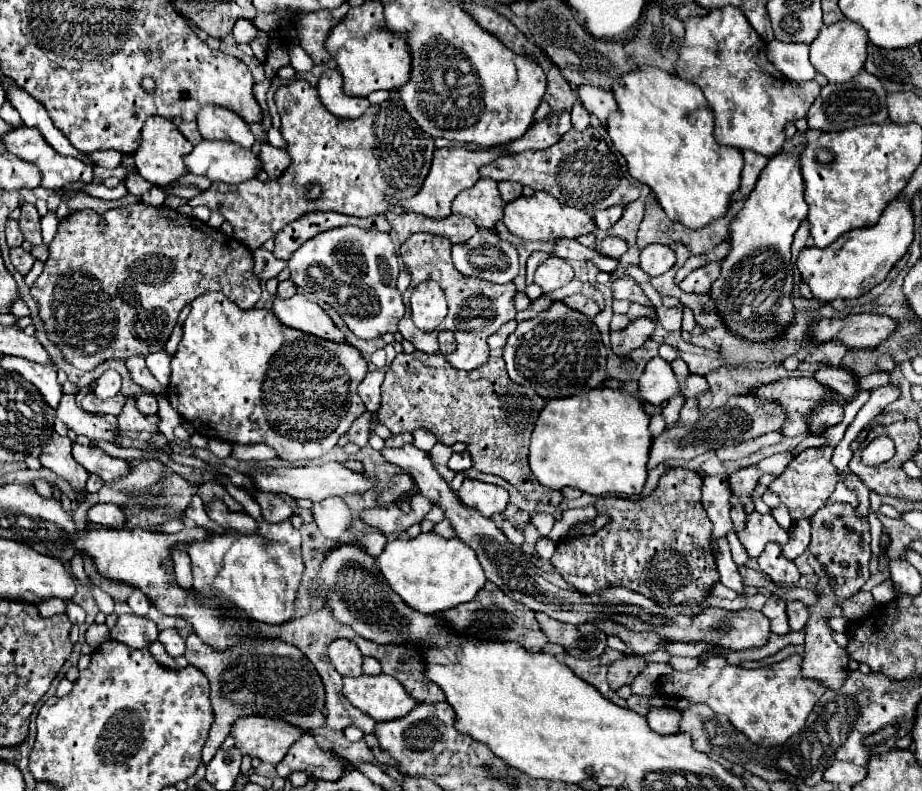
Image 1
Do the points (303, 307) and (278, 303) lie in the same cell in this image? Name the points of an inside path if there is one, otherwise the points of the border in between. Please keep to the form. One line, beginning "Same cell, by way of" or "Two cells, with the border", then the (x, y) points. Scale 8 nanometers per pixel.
Same cell, by way of (290, 311)

